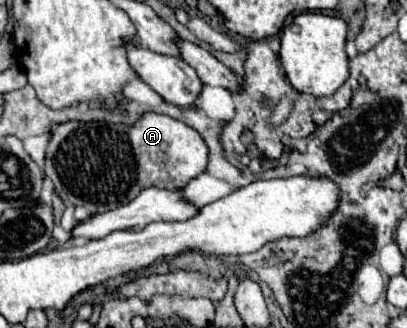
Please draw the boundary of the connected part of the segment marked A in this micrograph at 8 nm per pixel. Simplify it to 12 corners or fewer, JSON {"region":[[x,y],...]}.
{"region":[[166,114],[52,126],[44,174],[92,214],[204,172]]}

